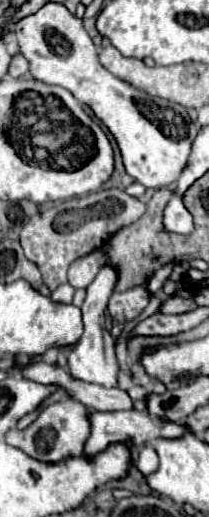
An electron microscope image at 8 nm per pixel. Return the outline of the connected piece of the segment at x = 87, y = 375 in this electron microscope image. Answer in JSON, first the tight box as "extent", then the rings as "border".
{"extent":[67,264,119,388],"border":[[[105,264],[99,270],[99,274],[95,276],[95,280],[87,286],[87,298],[81,306],[85,332],[83,332],[79,344],[73,348],[73,352],[67,358],[67,368],[69,368],[73,378],[79,378],[83,382],[95,382],[95,384],[101,384],[101,386],[107,386],[107,388],[117,386],[117,372],[119,372],[117,358],[115,358],[115,340],[111,338],[109,330],[105,328],[105,316],[103,316],[105,308],[107,308],[107,302],[109,302],[109,296],[115,290],[115,284],[117,284],[115,266]]]}

